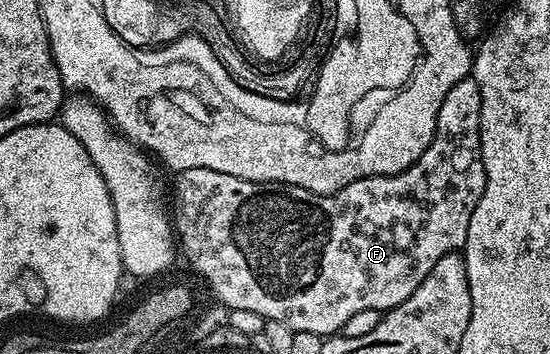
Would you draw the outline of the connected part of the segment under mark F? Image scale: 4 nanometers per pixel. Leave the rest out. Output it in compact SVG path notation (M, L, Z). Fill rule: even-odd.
M468 74L468 75L467 75L467 76L466 76L466 78L464 78L464 80L462 80L462 81L461 81L461 82L457 82L457 83L456 83L456 84L455 84L455 85L453 85L453 87L451 87L451 89L450 89L450 90L449 90L449 94L445 94L445 102L441 102L441 110L440 110L440 111L439 111L439 113L438 113L438 114L437 114L437 126L436 126L436 127L435 127L435 133L434 133L434 134L433 134L433 142L432 142L432 143L431 143L431 144L430 144L430 145L429 145L429 146L428 146L428 147L427 147L427 149L426 149L426 150L425 150L425 154L421 154L421 158L417 158L417 162L413 162L413 163L412 163L412 164L410 164L410 166L408 166L408 167L407 167L407 168L406 168L406 169L405 169L405 170L401 170L401 171L400 171L400 172L398 172L398 173L397 173L397 174L393 174L393 175L392 175L392 176L370 176L370 177L369 177L369 178L357 178L357 182L349 182L349 186L345 186L345 187L344 187L344 188L342 188L342 189L341 189L341 190L337 190L337 191L336 191L336 192L334 192L334 193L333 193L333 194L329 194L329 195L328 195L328 196L322 196L322 195L321 195L321 194L317 194L317 193L316 193L316 192L310 192L310 191L309 191L309 190L305 190L305 189L304 189L304 188L302 188L302 187L301 187L301 186L297 186L297 185L296 185L296 184L266 184L266 183L265 183L265 182L253 182L253 181L252 181L252 180L246 180L246 179L245 179L245 178L233 178L233 174L221 174L221 170L205 170L205 169L204 169L204 168L190 168L190 169L189 169L189 170L185 170L185 171L184 171L184 172L179 172L179 173L178 173L178 175L176 175L176 177L177 177L177 178L176 178L176 180L175 180L175 192L174 192L174 188L173 188L173 200L174 200L174 204L173 204L173 231L174 231L174 233L175 233L175 235L176 235L176 237L177 237L177 244L178 244L178 247L179 247L179 248L180 248L180 249L181 249L181 252L182 252L182 255L183 255L183 252L184 252L184 254L185 254L185 255L187 255L187 260L188 260L188 262L189 262L189 263L191 263L191 264L192 264L192 266L193 266L193 267L195 267L195 268L196 268L196 270L197 270L197 271L199 271L199 272L200 272L200 274L201 274L201 275L203 275L203 276L204 276L204 278L205 278L205 279L207 279L207 284L208 284L208 286L209 286L209 287L211 287L211 288L212 288L212 290L213 290L213 291L215 291L215 296L216 296L216 298L214 298L214 299L215 299L215 300L216 300L216 301L218 301L218 303L219 303L219 304L220 304L220 305L222 305L222 307L223 307L223 308L224 308L224 309L227 309L227 310L230 310L230 309L233 309L233 308L236 308L236 309L237 309L237 310L253 310L253 314L261 314L261 315L262 315L262 316L263 316L263 319L264 319L264 321L267 321L267 322L270 322L270 321L275 321L275 322L276 322L276 323L278 323L278 324L279 324L279 323L284 323L284 324L285 324L285 326L287 326L287 327L289 327L289 328L291 328L291 331L293 331L293 333L296 333L296 332L308 332L308 333L309 333L309 334L317 334L317 335L318 335L318 336L322 336L322 337L324 337L324 338L330 338L330 337L332 337L332 336L334 336L334 335L336 335L336 333L338 333L338 332L339 332L339 331L340 331L340 330L342 330L342 328L343 328L343 327L344 327L344 326L345 326L345 322L347 322L347 321L349 321L349 318L351 318L351 317L353 317L353 314L357 314L357 312L358 312L358 311L361 311L361 310L377 310L377 311L379 311L379 312L383 312L383 311L384 311L384 310L386 310L386 309L389 309L389 308L395 308L395 307L397 307L397 306L398 306L398 304L400 304L400 303L401 303L401 302L405 302L405 298L409 298L409 294L413 294L413 290L417 290L417 286L421 286L421 282L422 282L422 281L423 281L423 279L425 279L425 278L426 278L426 276L427 276L427 275L428 275L428 274L429 274L429 270L433 270L433 266L437 266L437 262L438 262L438 261L439 261L439 259L441 259L441 257L443 257L443 256L444 256L444 255L445 255L445 253L447 253L447 252L453 252L453 251L456 251L456 250L459 250L459 249L462 249L462 247L463 247L463 245L464 245L464 244L466 244L466 243L467 243L467 231L468 231L468 230L469 230L469 218L473 218L473 210L474 210L474 209L475 209L475 207L476 207L476 206L477 206L477 202L481 202L481 194L482 194L482 193L483 193L483 191L484 191L484 190L485 190L485 182L486 182L486 181L487 181L487 175L486 175L486 174L485 174L485 166L484 166L484 165L483 165L483 159L482 159L482 158L481 158L481 138L480 138L480 137L479 137L479 131L480 131L480 130L481 130L481 90L480 90L480 89L479 89L479 84L478 84L478 83L477 83L477 81L476 81L476 80L475 80L475 77L474 77L474 75L471 75L471 74ZM307 238L315 238L315 240L311 240L311 242L317 242L317 240L323 240L323 238L325 238L325 240L327 240L327 246L325 246L325 252L321 252L321 250L317 250L317 244L307 244ZM319 252L321 252L321 254L323 254L323 260L325 260L325 262L335 262L335 270L337 270L337 274L335 274L335 286L333 286L333 288L331 288L331 290L329 290L329 286L325 286L325 282L319 282L319 290L317 290L317 296L293 296L293 300L283 300L283 302L279 302L279 304L275 304L275 302L273 302L273 306L271 306L271 304L269 304L269 292L267 292L267 290L265 290L265 286L267 286L267 284L263 284L263 280L269 280L269 274L271 274L271 272L285 272L285 270L287 270L287 258L293 258L293 254L307 254L307 256L305 256L305 258L317 258L317 254L319 254Z

